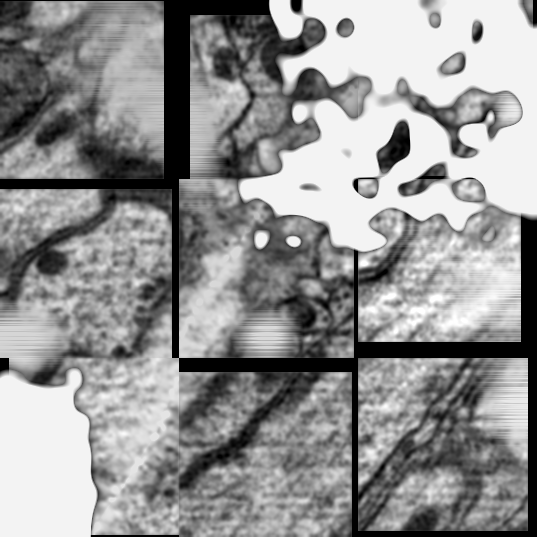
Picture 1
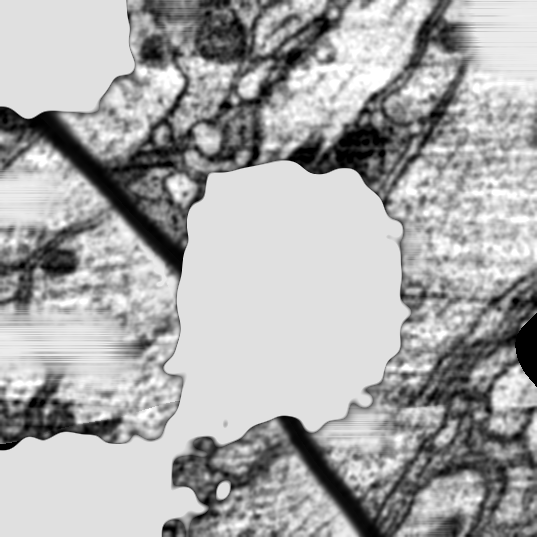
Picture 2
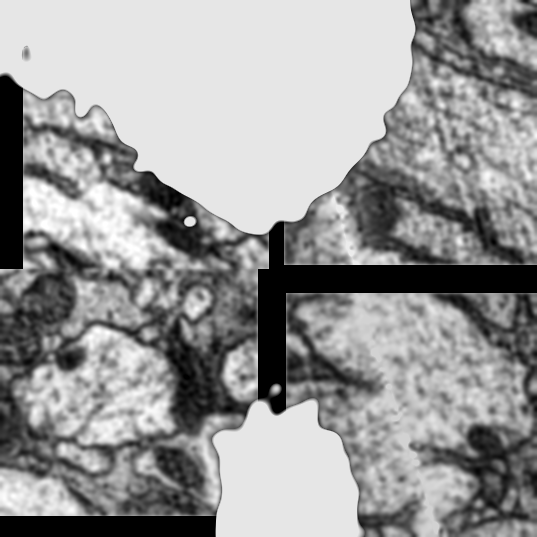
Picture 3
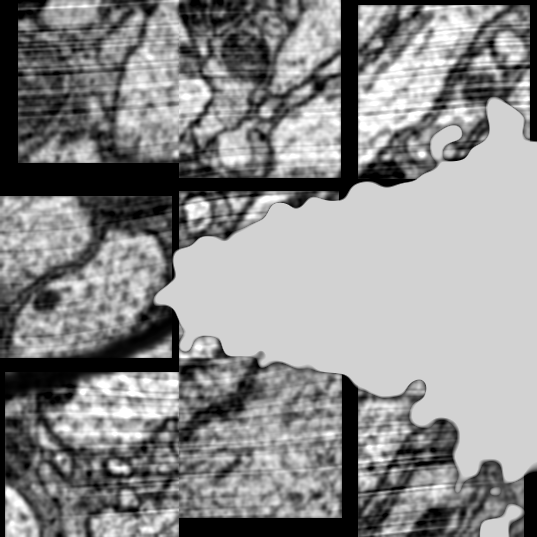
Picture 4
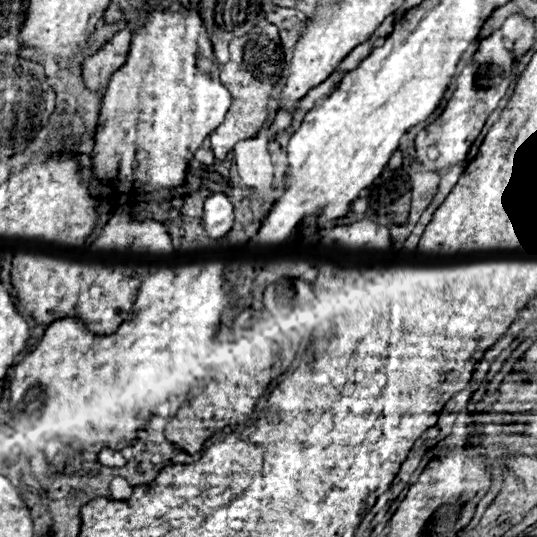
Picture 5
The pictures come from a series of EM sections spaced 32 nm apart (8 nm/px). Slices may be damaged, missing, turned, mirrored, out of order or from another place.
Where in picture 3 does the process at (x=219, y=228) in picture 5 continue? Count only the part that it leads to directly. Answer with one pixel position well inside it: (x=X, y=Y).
(x=198, y=299)

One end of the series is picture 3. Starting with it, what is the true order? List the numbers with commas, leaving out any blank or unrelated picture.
3, 2, 1, 4, 5

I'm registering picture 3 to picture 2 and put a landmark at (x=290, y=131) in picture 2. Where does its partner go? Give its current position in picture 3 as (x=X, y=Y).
(x=159, y=256)

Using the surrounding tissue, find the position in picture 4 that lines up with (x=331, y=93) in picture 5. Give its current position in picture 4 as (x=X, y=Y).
(x=313, y=93)

